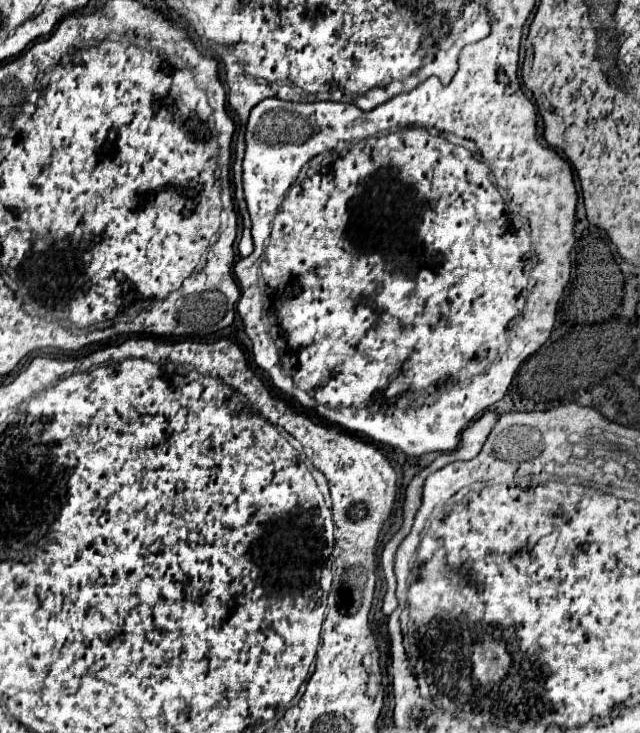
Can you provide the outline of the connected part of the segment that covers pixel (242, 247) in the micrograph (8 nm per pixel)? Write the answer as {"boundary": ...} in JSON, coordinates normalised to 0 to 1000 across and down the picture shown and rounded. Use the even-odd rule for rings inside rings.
{"boundary":[[[378,278],[378,297],[381,297],[381,319],[378,319],[378,325],[375,325],[375,330],[372,330],[372,347],[375,349],[388,349],[391,344],[394,344],[394,325],[391,325],[391,300],[388,300],[388,295],[384,295],[384,286],[381,286],[381,278]]]}

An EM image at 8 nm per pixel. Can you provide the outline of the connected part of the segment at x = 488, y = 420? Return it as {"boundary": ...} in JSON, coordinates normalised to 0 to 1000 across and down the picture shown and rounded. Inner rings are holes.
{"boundary":[[[759,562],[747,576],[741,576],[734,584],[728,584],[722,592],[719,608],[709,614],[709,630],[713,628],[738,628],[741,622],[747,622],[747,617],[753,614],[759,598],[769,589],[778,570],[781,570],[778,562]]]}

